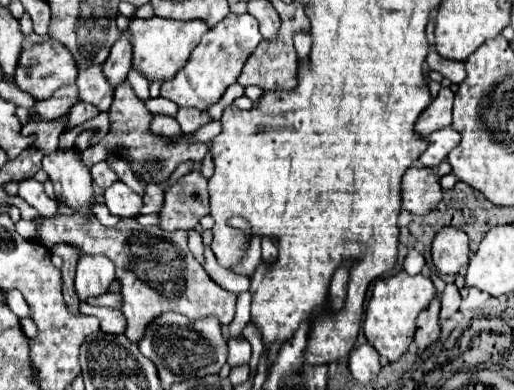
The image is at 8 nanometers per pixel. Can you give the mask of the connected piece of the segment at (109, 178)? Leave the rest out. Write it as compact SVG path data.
M96 163L92 169L90 169L90 173L92 173L92 179L94 179L94 183L100 187L100 189L106 189L106 187L110 187L114 181L118 181L118 175L110 169L110 165L106 165L106 163Z

